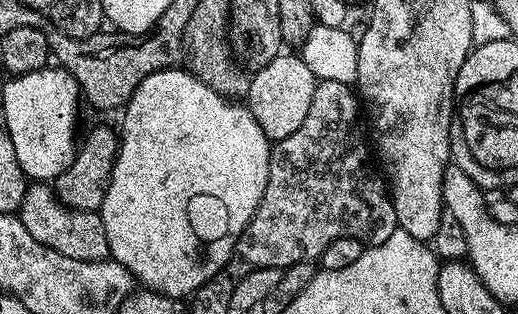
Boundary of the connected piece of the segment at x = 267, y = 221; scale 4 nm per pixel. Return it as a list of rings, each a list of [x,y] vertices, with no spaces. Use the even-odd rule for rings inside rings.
[[[331,80],[317,81],[312,94],[312,106],[308,106],[304,122],[300,122],[299,128],[293,134],[288,134],[288,138],[277,141],[271,147],[266,189],[249,226],[242,231],[236,249],[237,255],[242,255],[247,269],[285,270],[296,262],[317,261],[338,238],[354,238],[365,246],[373,246],[388,242],[388,238],[399,231],[387,181],[375,165],[375,169],[370,165],[371,149],[370,152],[366,149],[358,133],[358,104],[359,97],[351,85]]]

